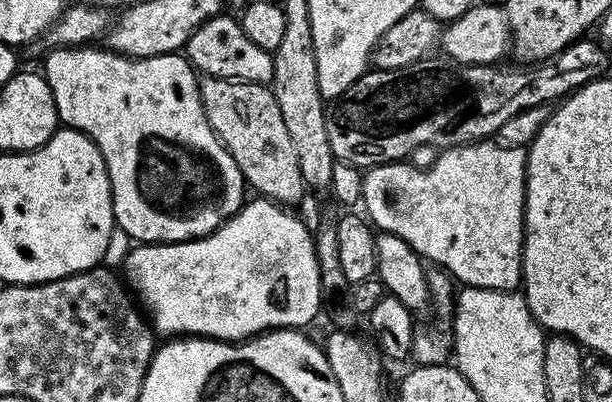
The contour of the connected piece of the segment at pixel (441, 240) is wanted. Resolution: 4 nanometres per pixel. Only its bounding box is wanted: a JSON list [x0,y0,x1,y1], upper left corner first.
[361,140,527,291]

